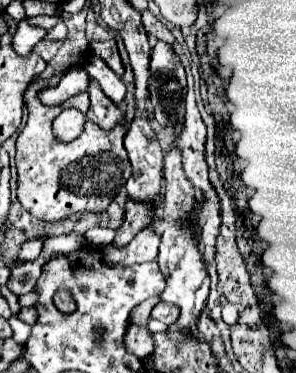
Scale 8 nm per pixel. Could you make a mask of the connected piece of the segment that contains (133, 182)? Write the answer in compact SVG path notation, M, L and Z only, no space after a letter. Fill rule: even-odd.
M136 118L124 138L132 176L126 182L126 192L134 200L156 200L162 184L162 150L146 118Z

